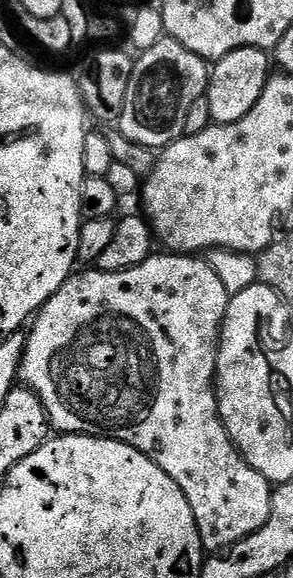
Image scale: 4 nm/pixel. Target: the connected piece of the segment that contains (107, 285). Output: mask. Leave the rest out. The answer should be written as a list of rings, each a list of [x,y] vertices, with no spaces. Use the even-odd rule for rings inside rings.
[[[175,252],[153,253],[152,257],[147,258],[142,264],[126,268],[122,272],[106,272],[95,268],[85,270],[88,270],[85,274],[76,272],[71,278],[66,279],[62,288],[58,288],[58,292],[54,292],[54,296],[50,296],[50,300],[45,306],[41,306],[35,315],[31,323],[32,331],[27,331],[24,339],[19,381],[40,397],[44,410],[48,413],[48,425],[53,431],[60,434],[95,434],[102,438],[113,438],[130,444],[138,448],[138,452],[150,456],[150,460],[154,460],[154,464],[158,464],[158,468],[162,468],[162,472],[166,472],[166,476],[170,476],[170,480],[174,480],[174,484],[182,488],[182,496],[190,500],[190,512],[194,512],[198,536],[202,536],[205,551],[228,550],[246,536],[258,532],[264,527],[266,520],[270,520],[274,486],[240,455],[240,449],[233,444],[231,436],[226,432],[218,408],[215,387],[216,353],[220,347],[220,328],[224,324],[224,313],[228,311],[230,301],[222,280],[218,280],[214,268],[210,268],[210,264],[203,257]]]

